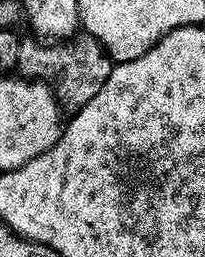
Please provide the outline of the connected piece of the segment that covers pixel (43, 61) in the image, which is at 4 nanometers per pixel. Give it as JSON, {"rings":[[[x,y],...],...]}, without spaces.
{"rings":[[[88,34],[78,35],[68,42],[42,42],[37,38],[32,39],[23,39],[23,50],[19,54],[20,75],[36,78],[41,82],[53,82],[57,76],[57,99],[66,109],[80,110],[95,102],[103,86],[107,86],[115,67],[113,57],[106,53],[99,41]]]}

